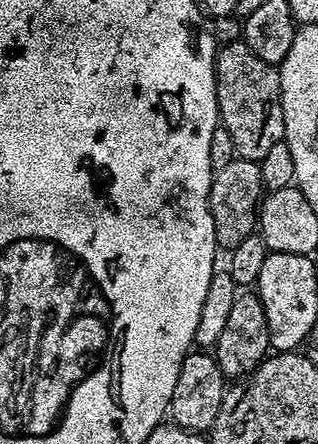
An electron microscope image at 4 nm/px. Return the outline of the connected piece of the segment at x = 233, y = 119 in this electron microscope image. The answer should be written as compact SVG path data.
M235 39L227 46L220 48L215 54L215 94L219 104L221 127L229 131L229 139L233 139L236 158L261 162L272 150L273 145L283 141L285 119L281 107L281 79L279 70L274 65L265 63L249 51L242 39Z

